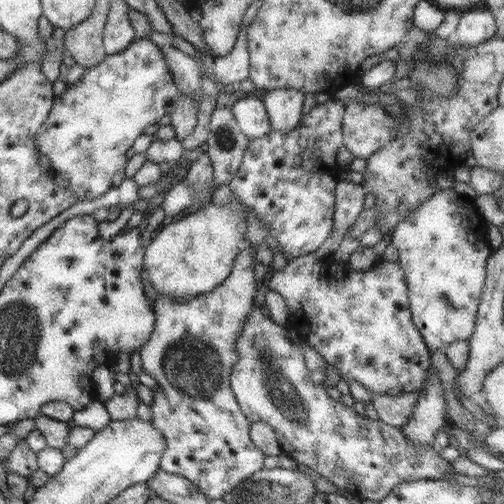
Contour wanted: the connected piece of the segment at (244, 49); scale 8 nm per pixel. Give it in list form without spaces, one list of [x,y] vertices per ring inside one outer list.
[[[249,25],[240,30],[233,50],[227,56],[214,58],[213,77],[222,85],[244,82],[250,76],[248,44]]]

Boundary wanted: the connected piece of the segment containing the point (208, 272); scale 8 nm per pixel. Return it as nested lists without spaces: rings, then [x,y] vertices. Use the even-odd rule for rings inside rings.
[[[206,204],[196,207],[186,217],[162,227],[146,248],[143,258],[143,267],[158,295],[183,301],[188,297],[209,293],[216,289],[230,275],[234,261],[245,245],[245,223],[245,218],[239,217],[228,207]]]

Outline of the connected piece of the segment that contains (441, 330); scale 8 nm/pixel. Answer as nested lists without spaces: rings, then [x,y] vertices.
[[[440,188],[393,230],[391,243],[399,250],[398,264],[407,276],[412,320],[431,354],[457,340],[470,339],[474,332],[487,277],[487,261],[494,251],[487,240],[486,230],[487,224],[472,200],[464,198],[454,189]]]

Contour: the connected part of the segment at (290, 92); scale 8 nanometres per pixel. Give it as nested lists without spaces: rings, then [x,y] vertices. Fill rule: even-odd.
[[[270,89],[264,97],[264,104],[267,108],[271,131],[286,134],[294,131],[298,123],[302,121],[304,106],[302,105],[306,98],[302,90],[292,89]]]

